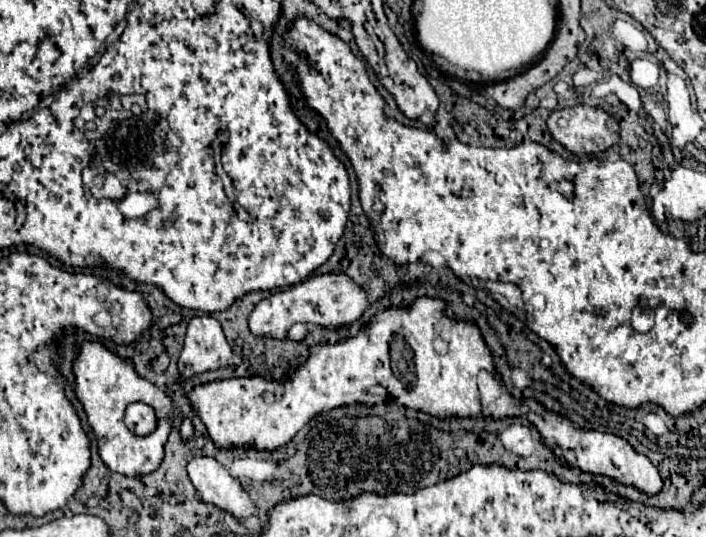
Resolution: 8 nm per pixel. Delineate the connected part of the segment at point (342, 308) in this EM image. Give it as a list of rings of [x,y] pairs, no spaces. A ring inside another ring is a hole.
[[[322,273],[290,289],[276,291],[270,297],[256,303],[248,323],[250,323],[250,331],[256,337],[282,341],[286,339],[288,327],[292,327],[294,323],[320,323],[320,327],[326,329],[348,327],[364,315],[368,305],[370,299],[366,291],[358,283],[354,283],[346,273]]]

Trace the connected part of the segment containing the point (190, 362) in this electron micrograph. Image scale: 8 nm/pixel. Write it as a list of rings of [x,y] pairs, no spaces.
[[[202,315],[187,324],[184,351],[177,365],[180,377],[189,379],[208,369],[242,365],[242,355],[234,353],[228,345],[220,323],[210,315]]]

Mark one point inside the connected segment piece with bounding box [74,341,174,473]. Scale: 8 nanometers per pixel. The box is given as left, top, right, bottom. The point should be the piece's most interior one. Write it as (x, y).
(106, 384)

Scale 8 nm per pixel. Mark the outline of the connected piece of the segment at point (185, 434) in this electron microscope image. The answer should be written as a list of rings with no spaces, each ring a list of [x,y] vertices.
[[[182,417],[182,423],[180,423],[180,429],[178,429],[182,441],[192,441],[194,439],[194,423],[190,417]]]

